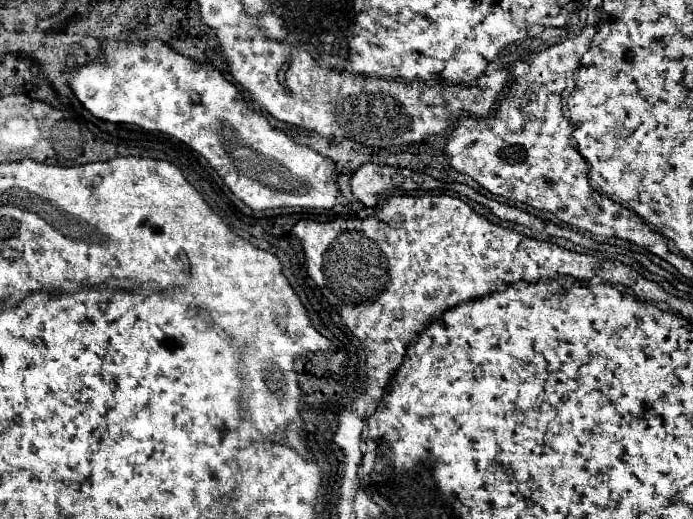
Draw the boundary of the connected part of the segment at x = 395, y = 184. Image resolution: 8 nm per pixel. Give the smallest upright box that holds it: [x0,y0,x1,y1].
[351,163,441,207]

